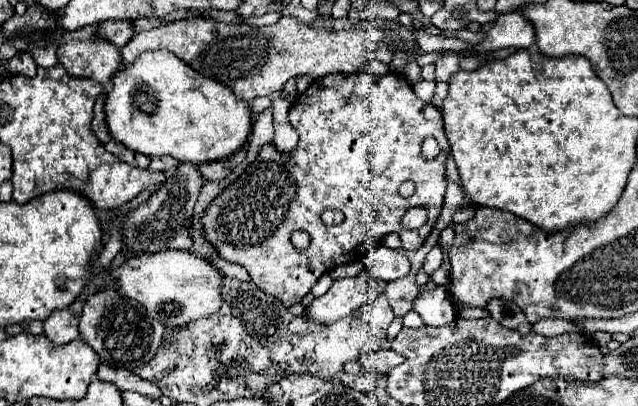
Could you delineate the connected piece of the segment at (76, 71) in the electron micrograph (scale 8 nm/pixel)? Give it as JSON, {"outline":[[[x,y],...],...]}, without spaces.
{"outline":[[[90,37],[90,39],[74,39],[74,41],[60,45],[58,61],[74,77],[90,77],[102,85],[108,85],[110,75],[114,75],[114,71],[118,71],[118,67],[120,67],[122,55],[120,55],[120,47],[114,43],[108,43],[104,37],[98,37],[98,39]]]}

